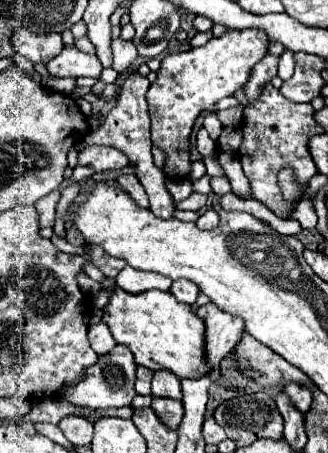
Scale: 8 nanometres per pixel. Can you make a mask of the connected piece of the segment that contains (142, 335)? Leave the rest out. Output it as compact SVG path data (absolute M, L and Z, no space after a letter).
M116 289L104 309L102 321L110 327L114 339L134 353L138 365L152 371L166 369L178 379L198 379L212 371L206 361L206 327L204 319L196 315L192 305L178 303L170 291L144 291L138 295Z

